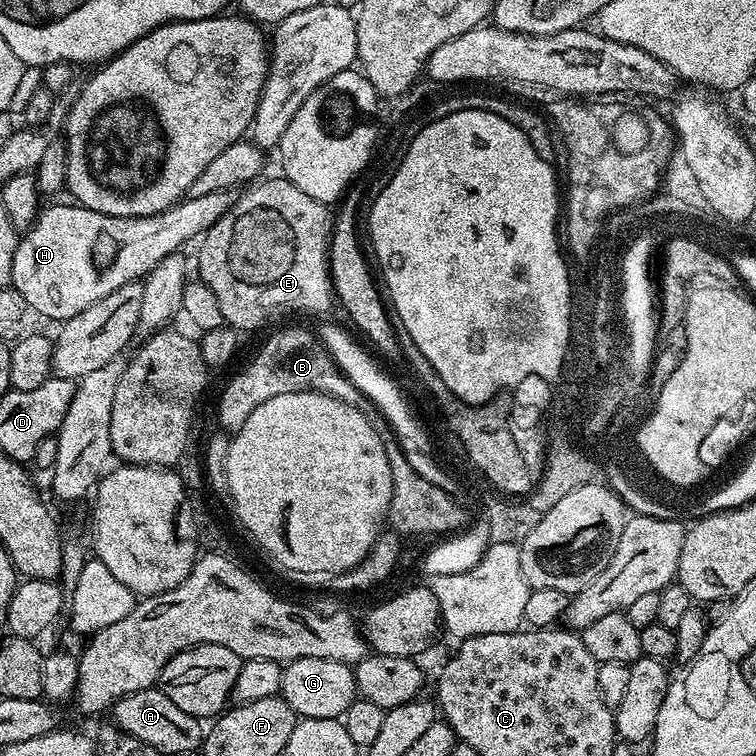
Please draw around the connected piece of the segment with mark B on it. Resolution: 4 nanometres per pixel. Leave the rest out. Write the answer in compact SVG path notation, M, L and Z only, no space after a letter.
M284 328L276 332L256 352L256 357L228 380L232 388L286 388L289 392L321 392L330 398L338 398L360 409L370 426L384 444L386 458L390 462L392 475L392 501L388 507L387 523L392 524L396 532L404 536L420 536L425 532L434 538L444 538L465 527L464 512L456 505L456 496L451 491L440 489L432 482L422 478L418 471L406 460L402 446L396 441L394 430L379 409L375 407L350 382L350 378L336 365L334 358L324 348L323 342L315 331L307 332L304 328Z

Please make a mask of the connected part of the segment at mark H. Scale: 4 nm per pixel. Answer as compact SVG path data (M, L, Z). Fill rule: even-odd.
M211 192L201 196L188 196L153 216L111 216L98 210L83 208L81 204L52 202L39 213L30 228L17 239L12 263L11 287L22 294L29 309L48 320L63 322L74 318L74 314L82 314L86 306L98 302L98 298L106 298L106 294L114 294L118 286L139 281L154 270L167 255L179 252L187 240L195 241L203 237L208 229L221 223L232 204L233 193Z

